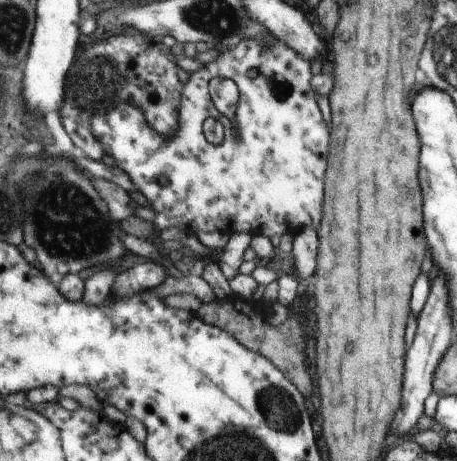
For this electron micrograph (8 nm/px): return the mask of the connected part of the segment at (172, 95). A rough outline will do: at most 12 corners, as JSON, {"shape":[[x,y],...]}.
{"shape":[[134,26],[85,42],[65,77],[62,127],[99,162],[88,117],[138,105],[179,128],[189,73]]}

